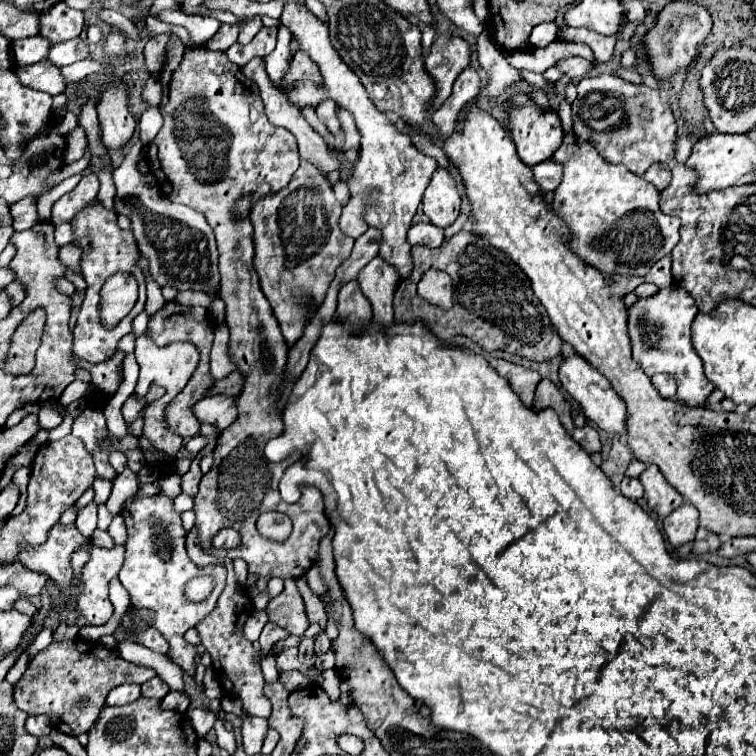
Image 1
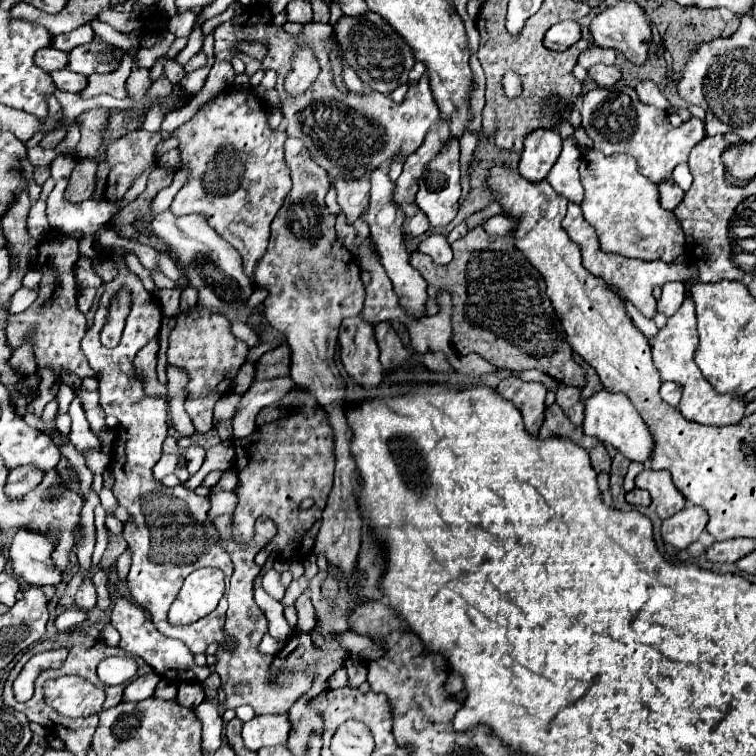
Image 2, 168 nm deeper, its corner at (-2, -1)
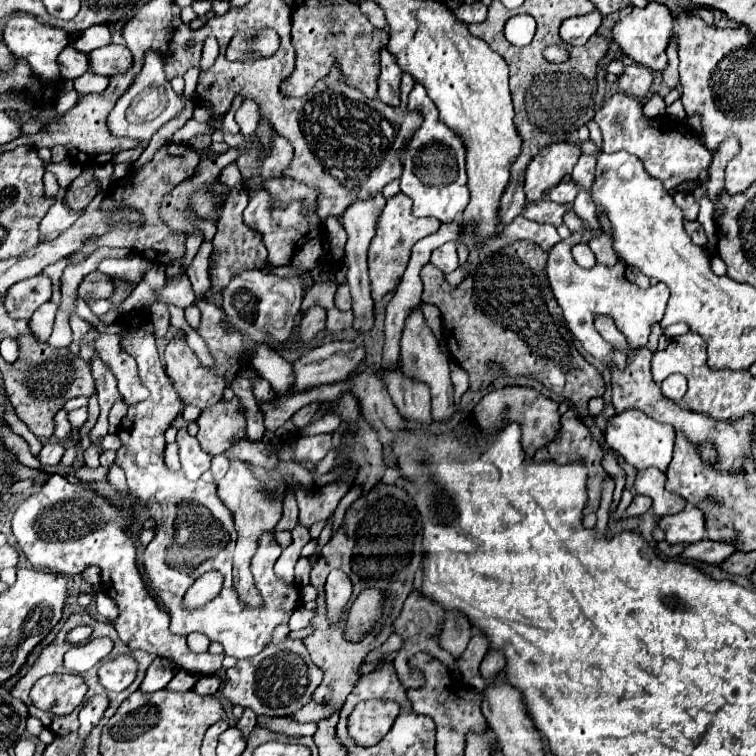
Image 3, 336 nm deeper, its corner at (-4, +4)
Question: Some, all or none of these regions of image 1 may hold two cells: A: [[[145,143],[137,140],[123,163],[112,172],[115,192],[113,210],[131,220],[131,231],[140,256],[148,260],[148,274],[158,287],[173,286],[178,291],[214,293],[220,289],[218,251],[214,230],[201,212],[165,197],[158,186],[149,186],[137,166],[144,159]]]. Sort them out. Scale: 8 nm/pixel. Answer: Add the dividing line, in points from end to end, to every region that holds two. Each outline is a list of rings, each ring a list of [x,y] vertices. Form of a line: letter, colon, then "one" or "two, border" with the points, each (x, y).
A: one

